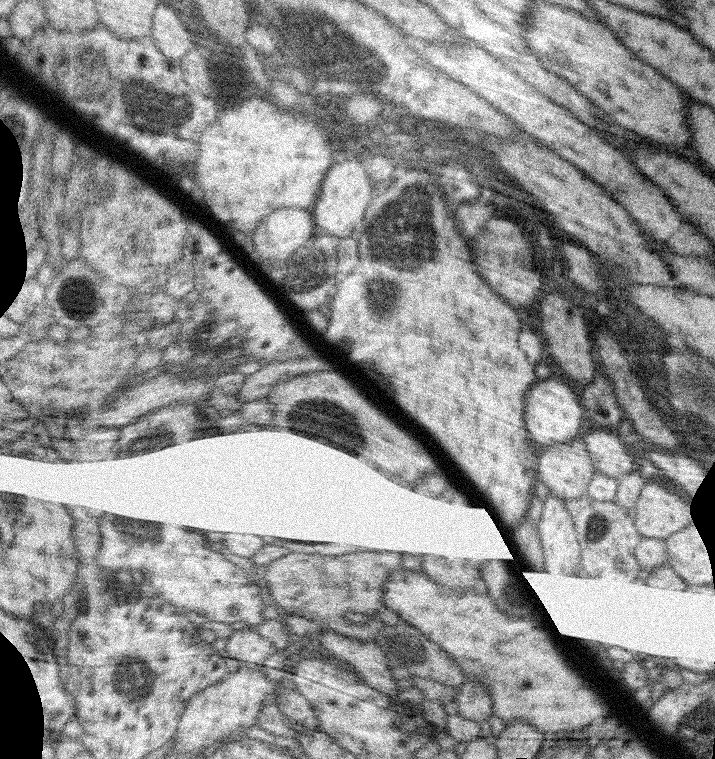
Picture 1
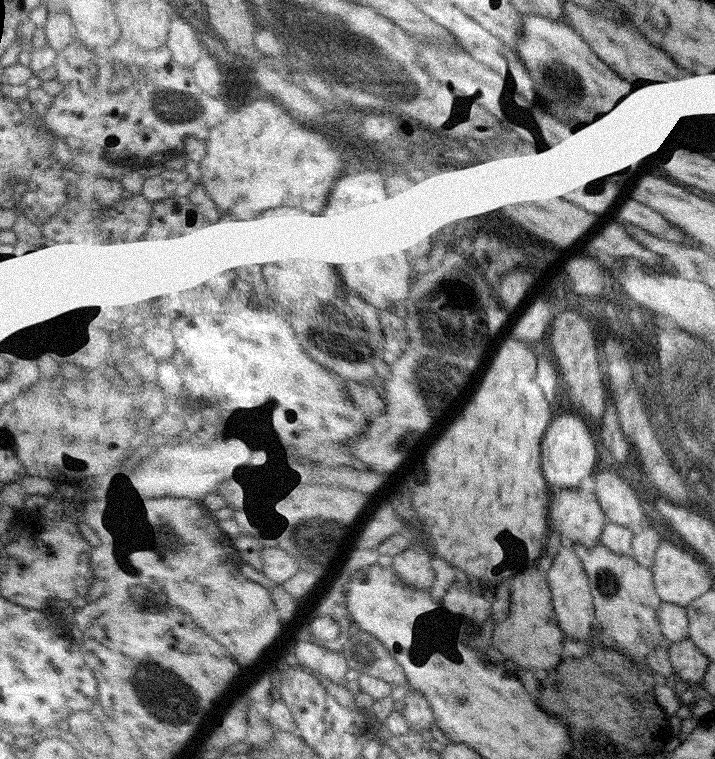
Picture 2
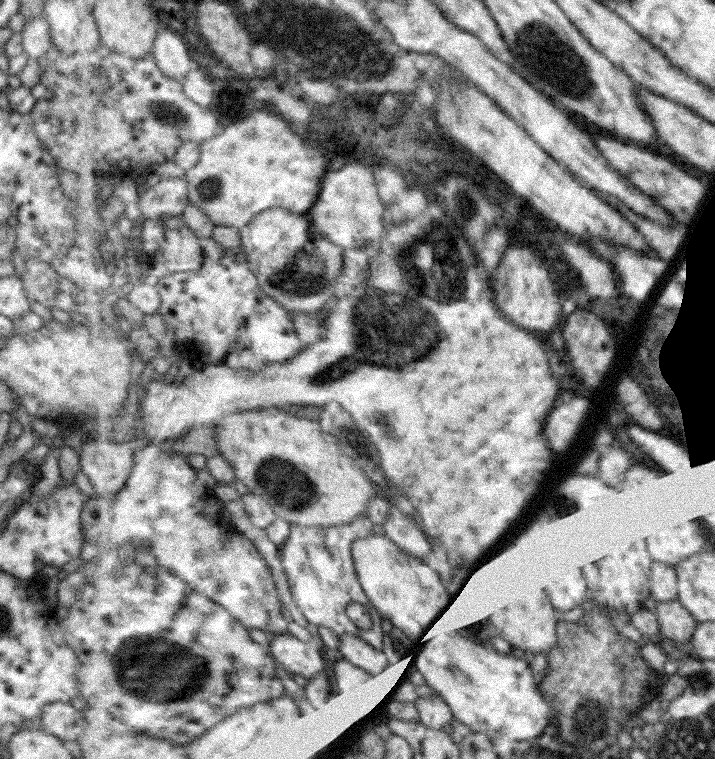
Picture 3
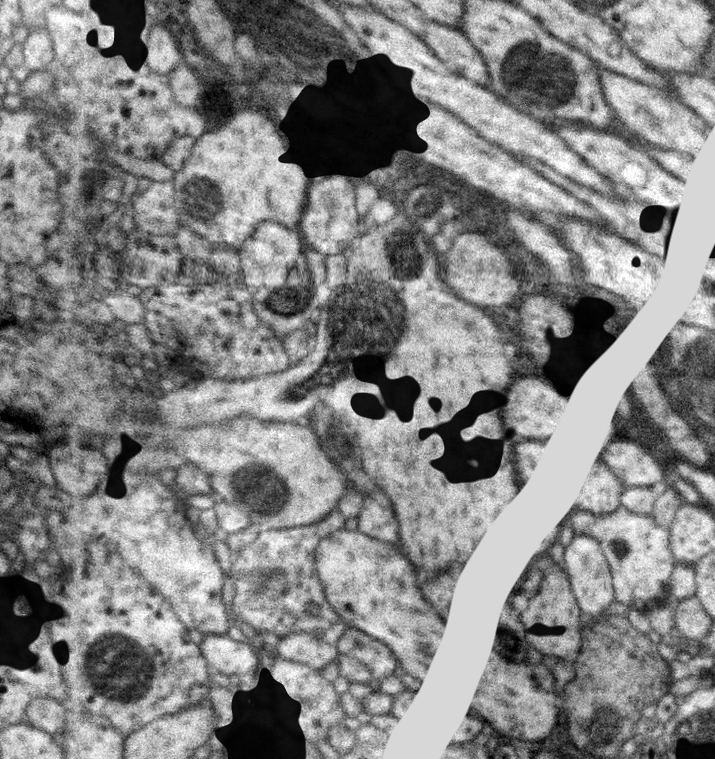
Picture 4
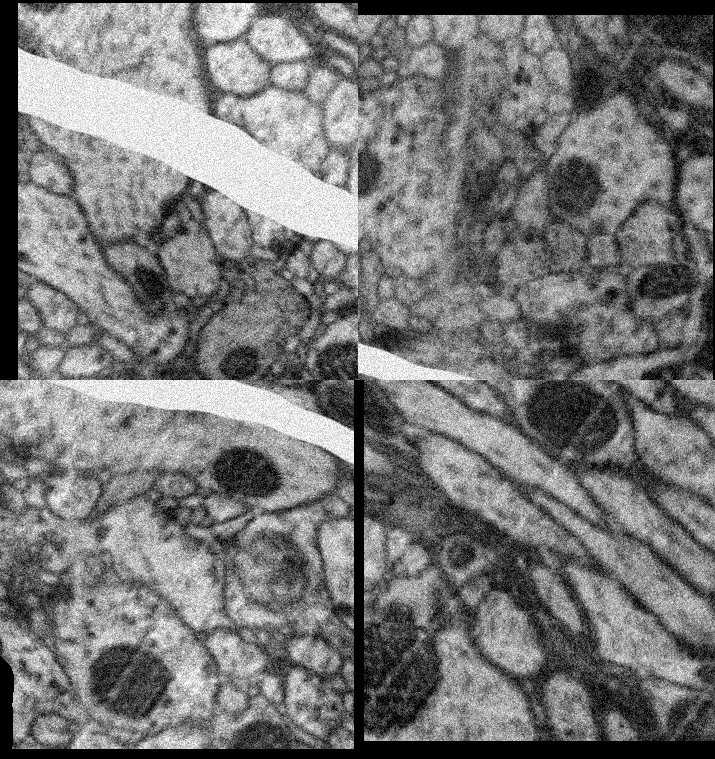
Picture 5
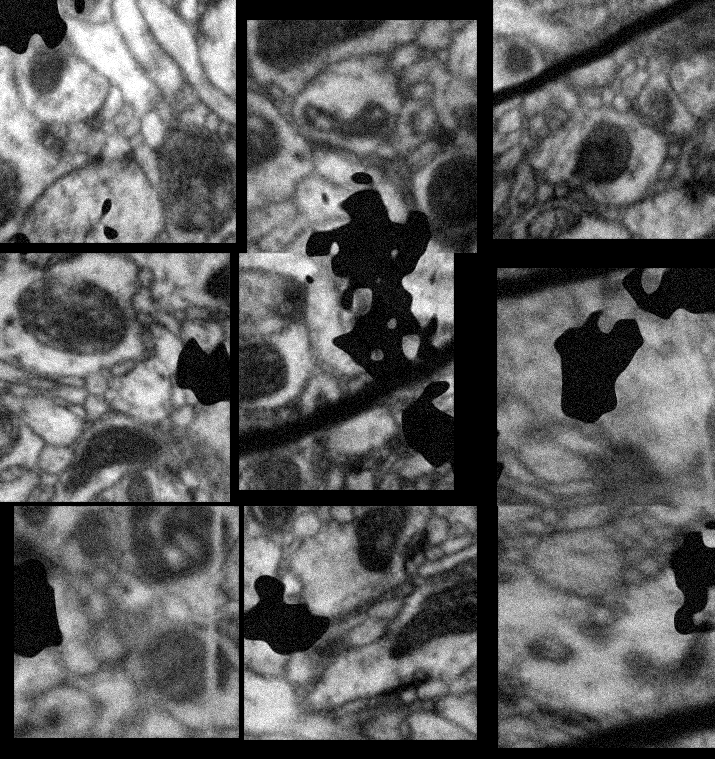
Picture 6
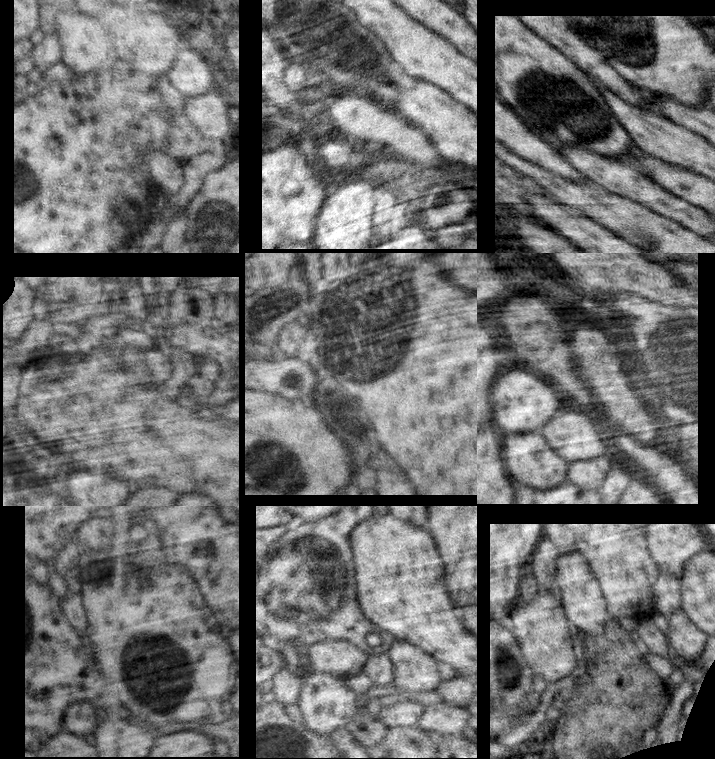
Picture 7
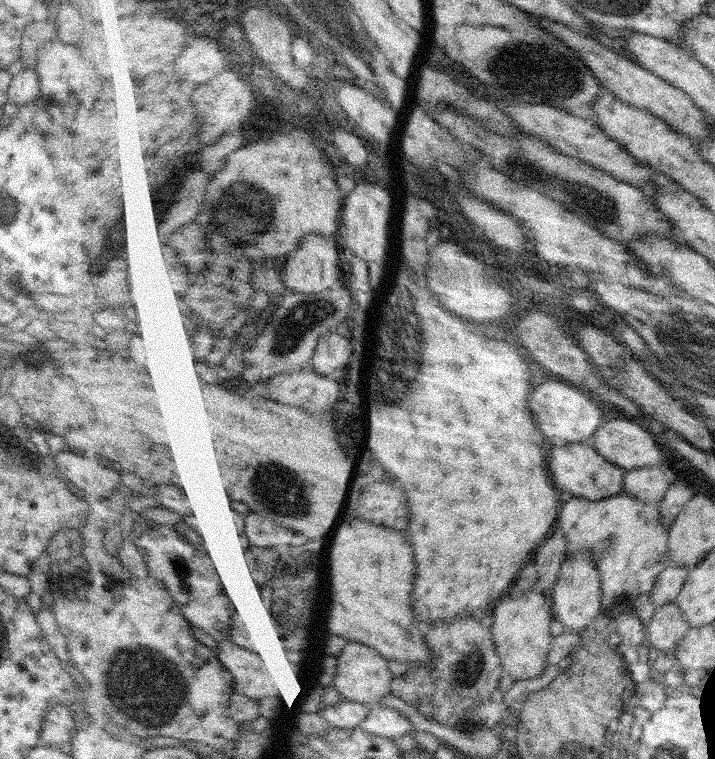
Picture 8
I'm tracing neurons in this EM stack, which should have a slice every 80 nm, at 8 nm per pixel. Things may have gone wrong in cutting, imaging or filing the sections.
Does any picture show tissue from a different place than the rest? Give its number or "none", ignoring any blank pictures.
6

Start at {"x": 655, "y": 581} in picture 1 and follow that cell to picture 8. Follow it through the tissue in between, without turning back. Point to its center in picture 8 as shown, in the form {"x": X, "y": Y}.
{"x": 669, "y": 630}

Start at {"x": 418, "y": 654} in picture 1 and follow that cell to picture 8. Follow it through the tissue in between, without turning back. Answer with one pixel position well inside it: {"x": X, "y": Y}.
{"x": 363, "y": 680}

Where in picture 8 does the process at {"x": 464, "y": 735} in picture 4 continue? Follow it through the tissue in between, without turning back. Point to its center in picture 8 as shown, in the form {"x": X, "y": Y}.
{"x": 387, "y": 723}

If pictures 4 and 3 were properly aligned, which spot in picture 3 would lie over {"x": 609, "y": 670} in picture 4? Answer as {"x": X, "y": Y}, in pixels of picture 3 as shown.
{"x": 589, "y": 672}

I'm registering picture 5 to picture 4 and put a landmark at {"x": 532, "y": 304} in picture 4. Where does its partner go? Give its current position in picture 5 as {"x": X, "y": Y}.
{"x": 562, "y": 678}

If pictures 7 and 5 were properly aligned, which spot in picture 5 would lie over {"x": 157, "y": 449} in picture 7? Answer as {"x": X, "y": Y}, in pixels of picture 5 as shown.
{"x": 129, "y": 441}

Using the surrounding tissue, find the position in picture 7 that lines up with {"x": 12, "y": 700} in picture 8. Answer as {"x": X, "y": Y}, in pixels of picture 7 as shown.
{"x": 34, "y": 686}

